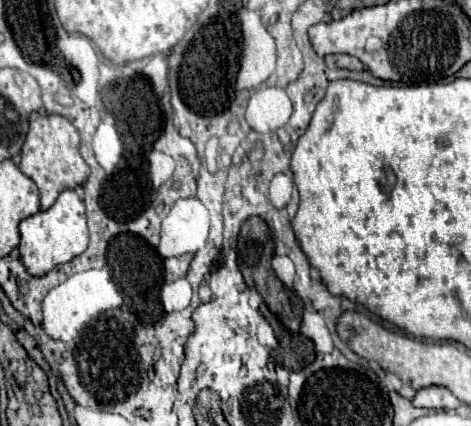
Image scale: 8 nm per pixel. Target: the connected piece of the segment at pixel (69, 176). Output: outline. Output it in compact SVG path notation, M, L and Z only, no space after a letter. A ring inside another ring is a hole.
M30 114L30 130L20 152L20 170L30 176L40 190L42 210L50 208L64 188L76 188L86 182L90 168L78 152L80 136L70 120L58 114Z

